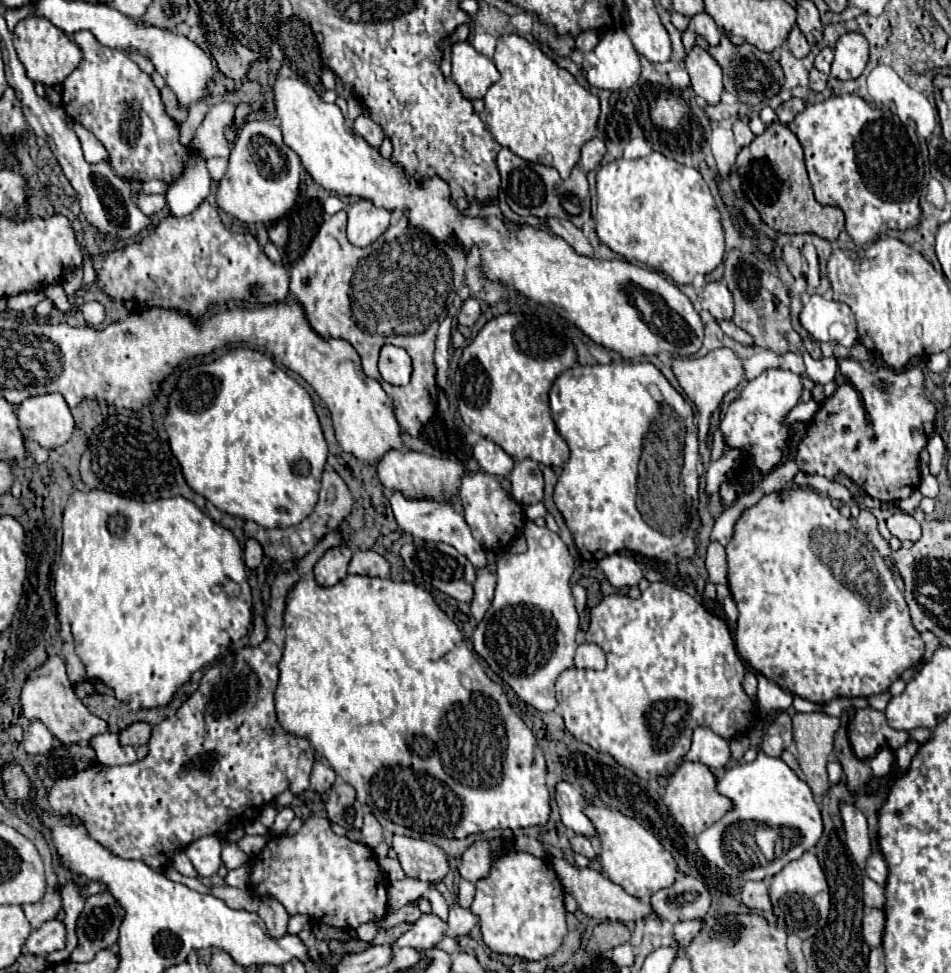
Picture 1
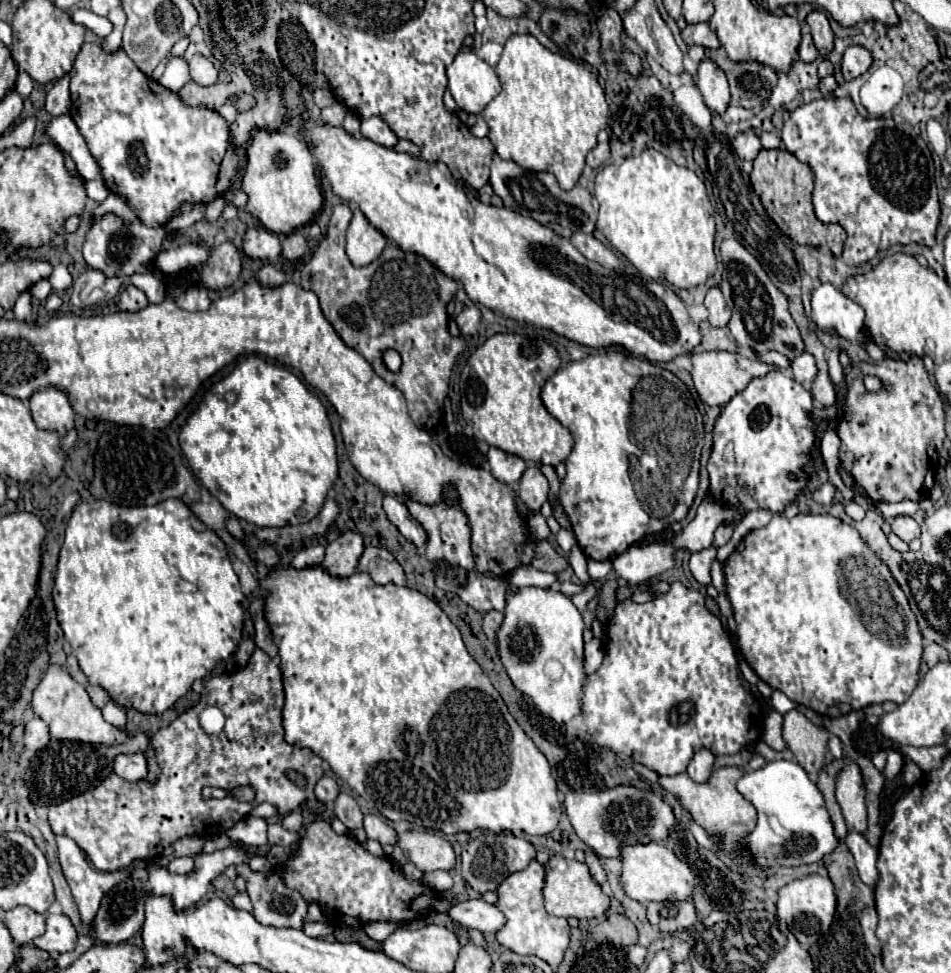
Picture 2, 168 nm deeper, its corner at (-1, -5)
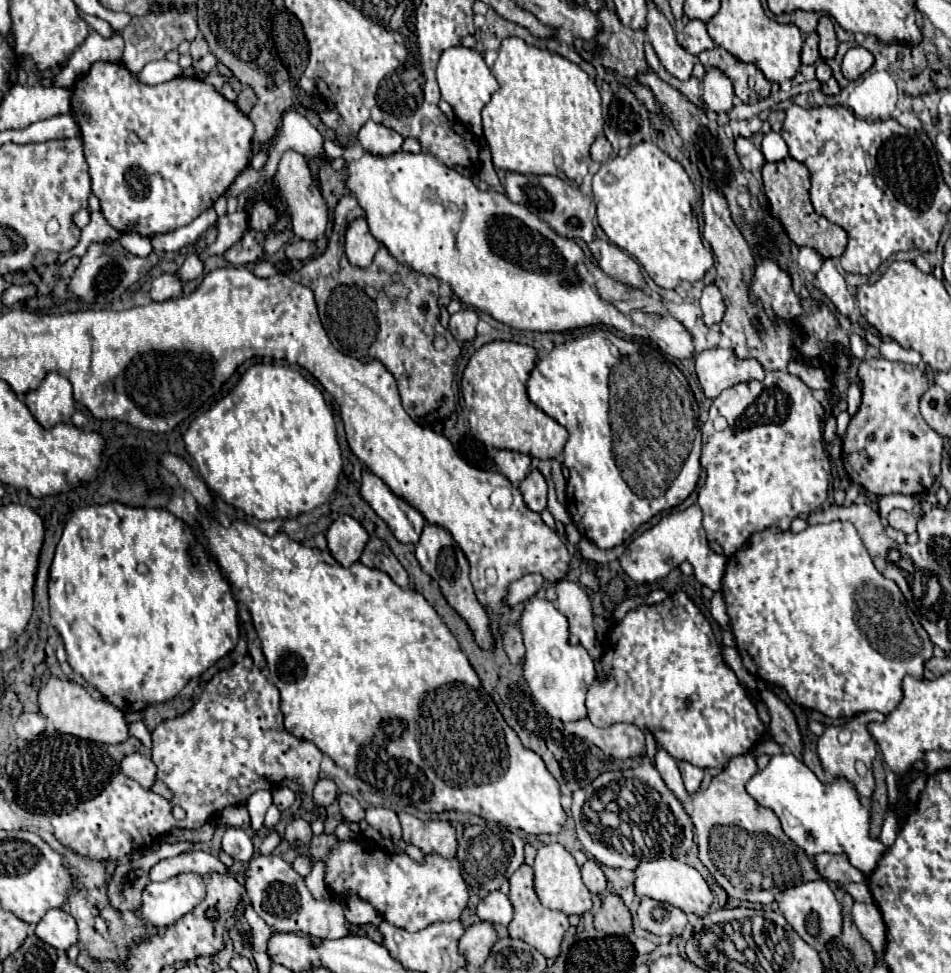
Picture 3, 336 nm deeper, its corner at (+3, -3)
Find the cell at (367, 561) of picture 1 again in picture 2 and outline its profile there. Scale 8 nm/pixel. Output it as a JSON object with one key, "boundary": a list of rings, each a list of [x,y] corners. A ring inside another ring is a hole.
{"boundary":[[[368,546],[358,562],[358,572],[366,572],[378,584],[404,584],[404,570],[386,548]]]}

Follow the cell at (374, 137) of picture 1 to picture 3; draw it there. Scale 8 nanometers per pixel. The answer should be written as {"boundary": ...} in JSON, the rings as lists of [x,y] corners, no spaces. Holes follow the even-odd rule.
{"boundary":[[[368,120],[360,128],[358,138],[360,138],[362,148],[370,154],[376,154],[376,156],[390,156],[390,154],[398,152],[404,142],[404,138],[398,132],[382,126],[382,124],[376,124],[372,120]]]}

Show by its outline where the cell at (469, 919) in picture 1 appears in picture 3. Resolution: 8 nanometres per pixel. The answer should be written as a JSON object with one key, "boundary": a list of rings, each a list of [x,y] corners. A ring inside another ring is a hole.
{"boundary":[[[490,892],[476,908],[476,914],[480,920],[486,920],[486,922],[492,922],[492,924],[502,924],[502,926],[508,926],[512,916],[514,916],[514,908],[512,908],[512,902],[506,894],[502,892]]]}

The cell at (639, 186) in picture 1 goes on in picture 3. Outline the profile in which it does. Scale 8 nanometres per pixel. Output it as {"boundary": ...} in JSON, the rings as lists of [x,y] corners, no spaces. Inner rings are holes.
{"boundary":[[[640,142],[624,158],[616,156],[614,160],[608,160],[594,174],[592,190],[594,190],[594,200],[598,206],[600,228],[606,232],[610,242],[614,242],[618,248],[626,250],[628,254],[632,254],[660,288],[676,288],[684,280],[688,280],[688,282],[702,280],[706,270],[712,268],[714,256],[702,244],[698,210],[694,206],[694,204],[698,204],[694,186],[692,186],[688,174],[684,172],[682,164],[672,160],[658,146],[654,146],[650,142]]]}

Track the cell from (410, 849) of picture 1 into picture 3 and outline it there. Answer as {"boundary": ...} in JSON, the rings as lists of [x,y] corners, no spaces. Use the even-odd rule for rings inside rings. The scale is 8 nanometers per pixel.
{"boundary":[[[400,812],[402,838],[418,846],[424,854],[442,854],[444,858],[456,856],[456,830],[446,820],[420,820],[412,814]]]}

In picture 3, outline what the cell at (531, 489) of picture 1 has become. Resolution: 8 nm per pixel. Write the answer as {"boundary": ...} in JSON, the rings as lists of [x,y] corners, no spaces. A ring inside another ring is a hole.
{"boundary":[[[532,470],[528,474],[528,478],[524,478],[524,482],[520,484],[520,492],[524,496],[524,502],[530,510],[534,512],[542,512],[546,508],[546,494],[548,494],[548,486],[544,476],[540,474],[540,470]]]}

